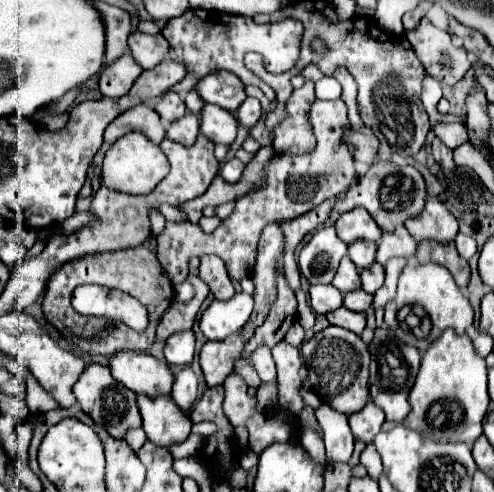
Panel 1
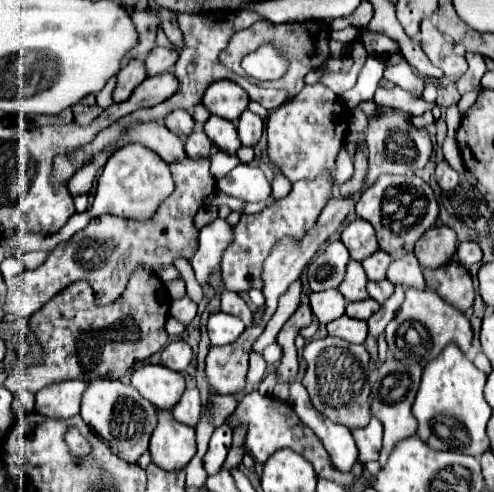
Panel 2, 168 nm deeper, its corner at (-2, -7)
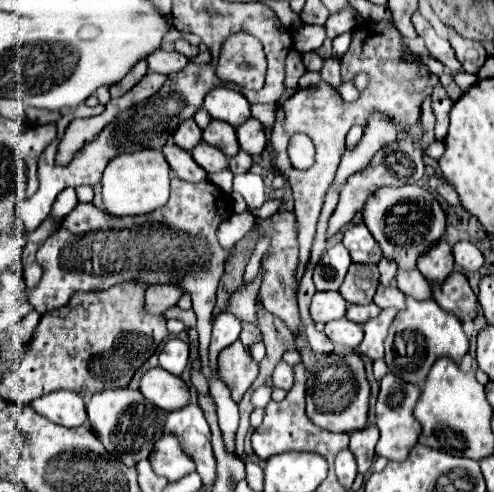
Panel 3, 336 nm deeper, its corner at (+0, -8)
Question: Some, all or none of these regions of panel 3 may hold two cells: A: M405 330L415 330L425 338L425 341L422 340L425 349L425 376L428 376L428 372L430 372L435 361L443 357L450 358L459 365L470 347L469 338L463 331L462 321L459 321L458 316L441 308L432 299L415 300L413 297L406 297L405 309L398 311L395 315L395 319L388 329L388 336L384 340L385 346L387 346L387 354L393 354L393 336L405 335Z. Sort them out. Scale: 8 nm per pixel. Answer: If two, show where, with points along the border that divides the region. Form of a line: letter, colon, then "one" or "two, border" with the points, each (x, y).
A: one

